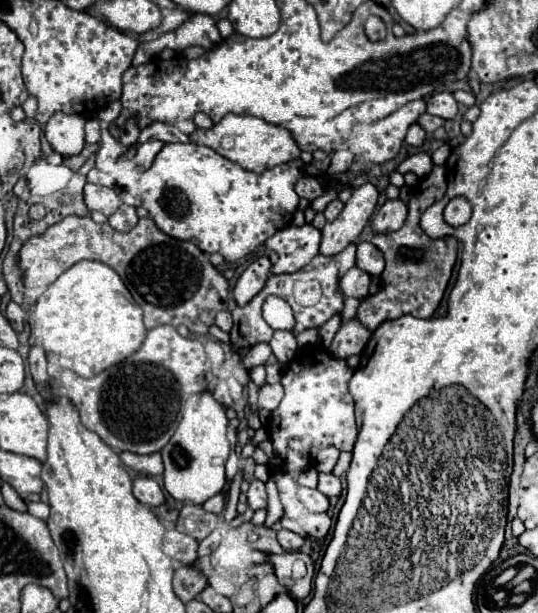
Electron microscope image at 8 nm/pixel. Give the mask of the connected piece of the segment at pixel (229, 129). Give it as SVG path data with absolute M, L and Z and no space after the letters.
M229 113L229 117L223 117L213 129L197 129L191 135L191 141L197 145L205 145L215 149L219 155L231 159L233 163L241 165L247 171L255 171L255 173L263 173L275 165L281 163L289 163L299 159L301 149L295 143L295 139L291 137L289 129L283 129L281 125L271 125L259 117L251 117L251 115L233 115Z

